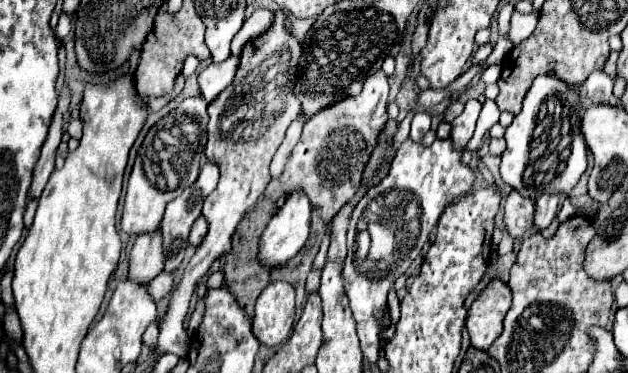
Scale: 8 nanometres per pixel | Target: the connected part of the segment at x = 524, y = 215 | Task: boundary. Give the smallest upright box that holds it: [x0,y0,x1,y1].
[505,191,535,239]

